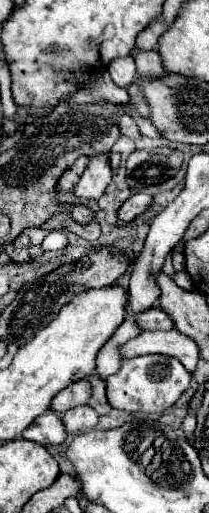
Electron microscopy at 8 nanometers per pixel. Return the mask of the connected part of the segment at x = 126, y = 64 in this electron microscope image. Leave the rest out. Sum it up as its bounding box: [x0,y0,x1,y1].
[108,55,136,87]

